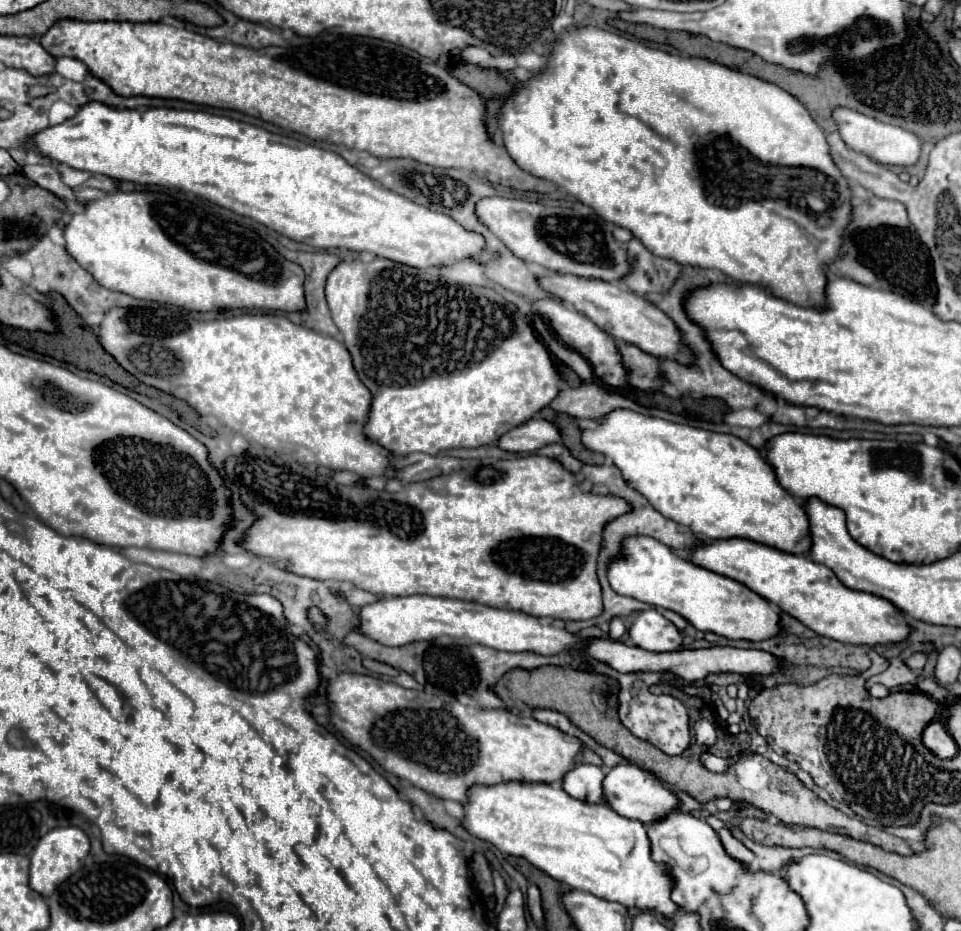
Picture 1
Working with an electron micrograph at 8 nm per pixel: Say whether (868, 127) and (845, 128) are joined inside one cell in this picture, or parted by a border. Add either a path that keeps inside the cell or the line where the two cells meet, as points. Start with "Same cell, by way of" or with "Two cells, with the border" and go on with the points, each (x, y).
Same cell, by way of (856, 127)

